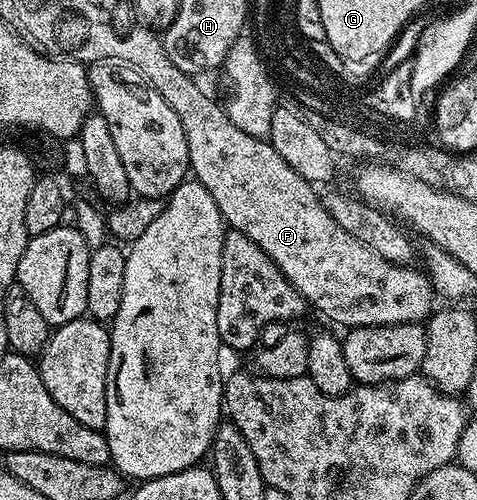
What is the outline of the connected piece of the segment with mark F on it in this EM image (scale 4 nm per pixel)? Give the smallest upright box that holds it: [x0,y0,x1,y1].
[122,27,436,327]

